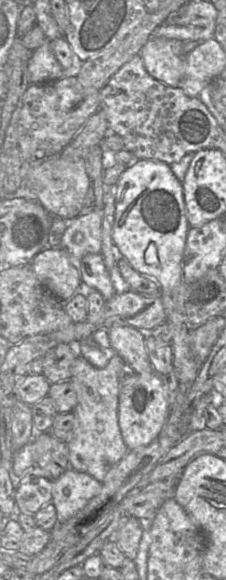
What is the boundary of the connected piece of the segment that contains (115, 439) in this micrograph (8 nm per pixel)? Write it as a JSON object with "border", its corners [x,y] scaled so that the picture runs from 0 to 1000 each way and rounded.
{"border":[[[509,609],[473,631],[442,636],[350,612],[319,629],[310,657],[341,679],[341,697],[319,710],[332,716],[332,741],[296,762],[305,803],[332,812],[394,817],[442,833],[566,779],[522,731],[522,643],[544,624],[549,619]]]}

